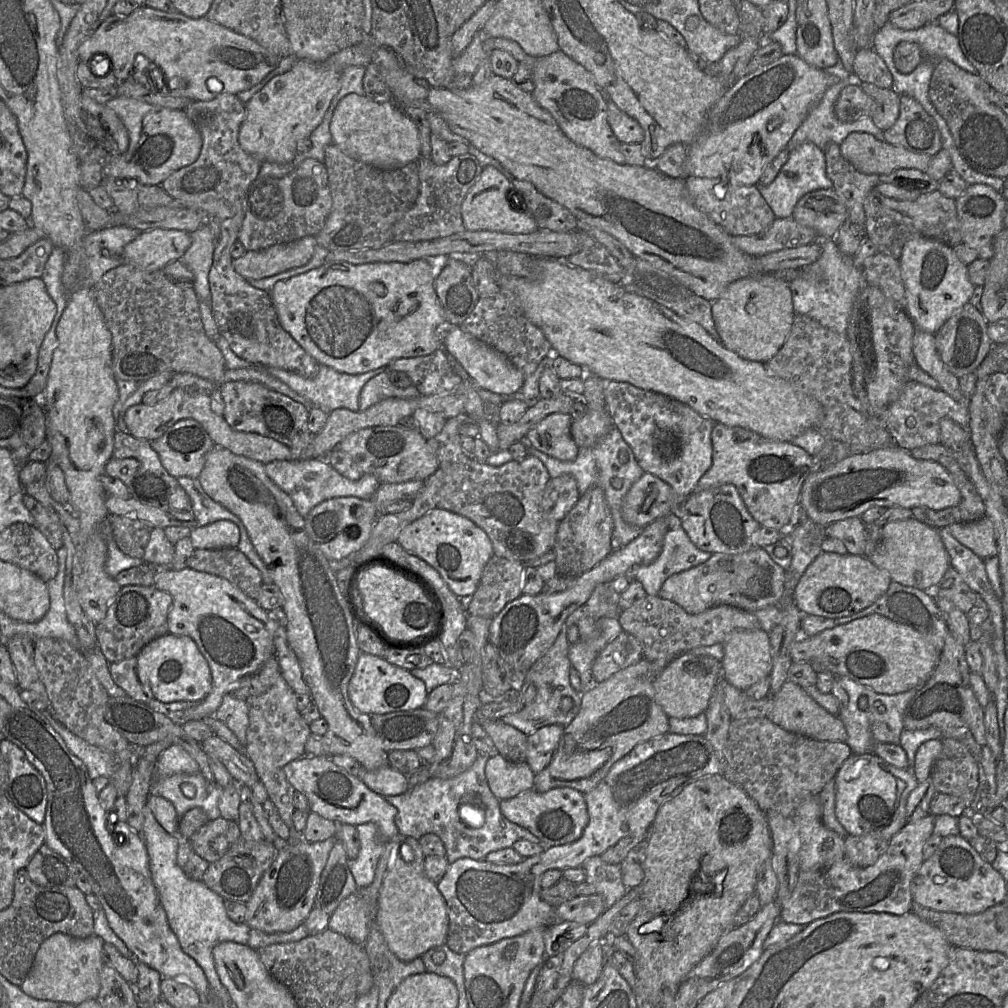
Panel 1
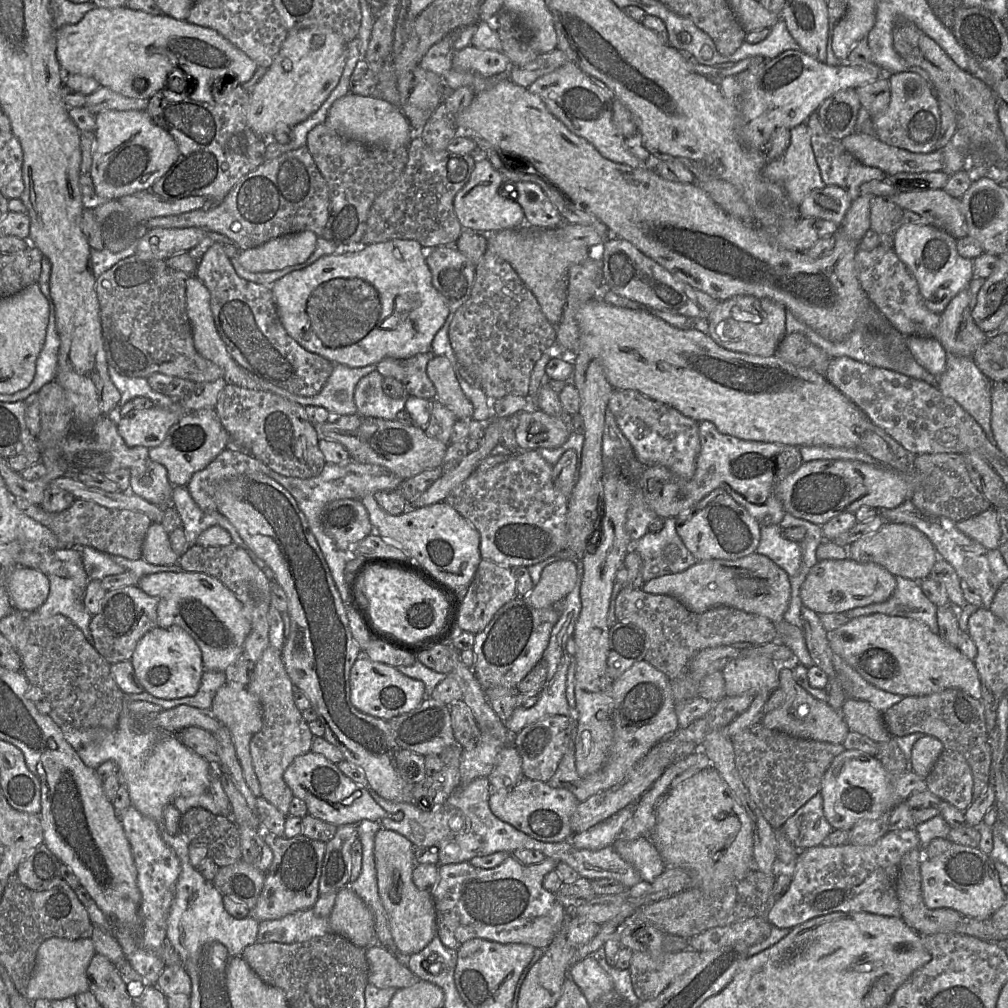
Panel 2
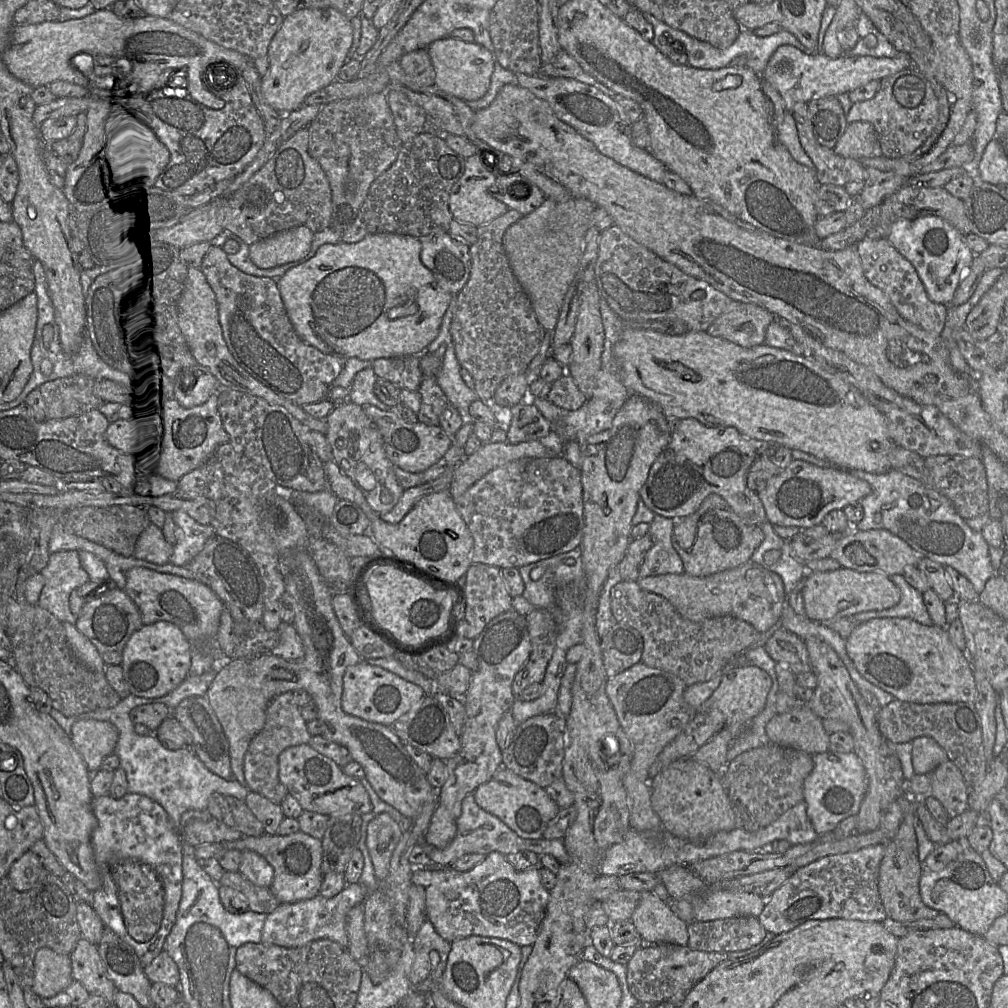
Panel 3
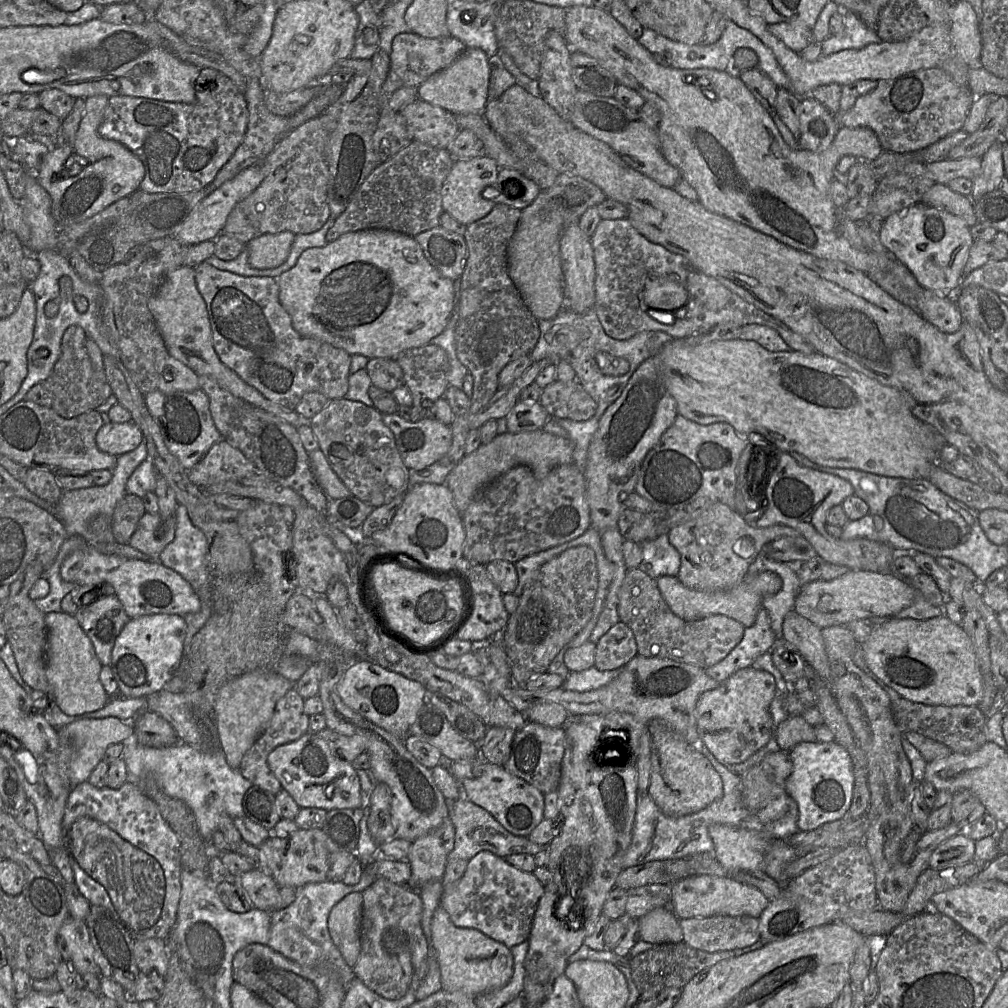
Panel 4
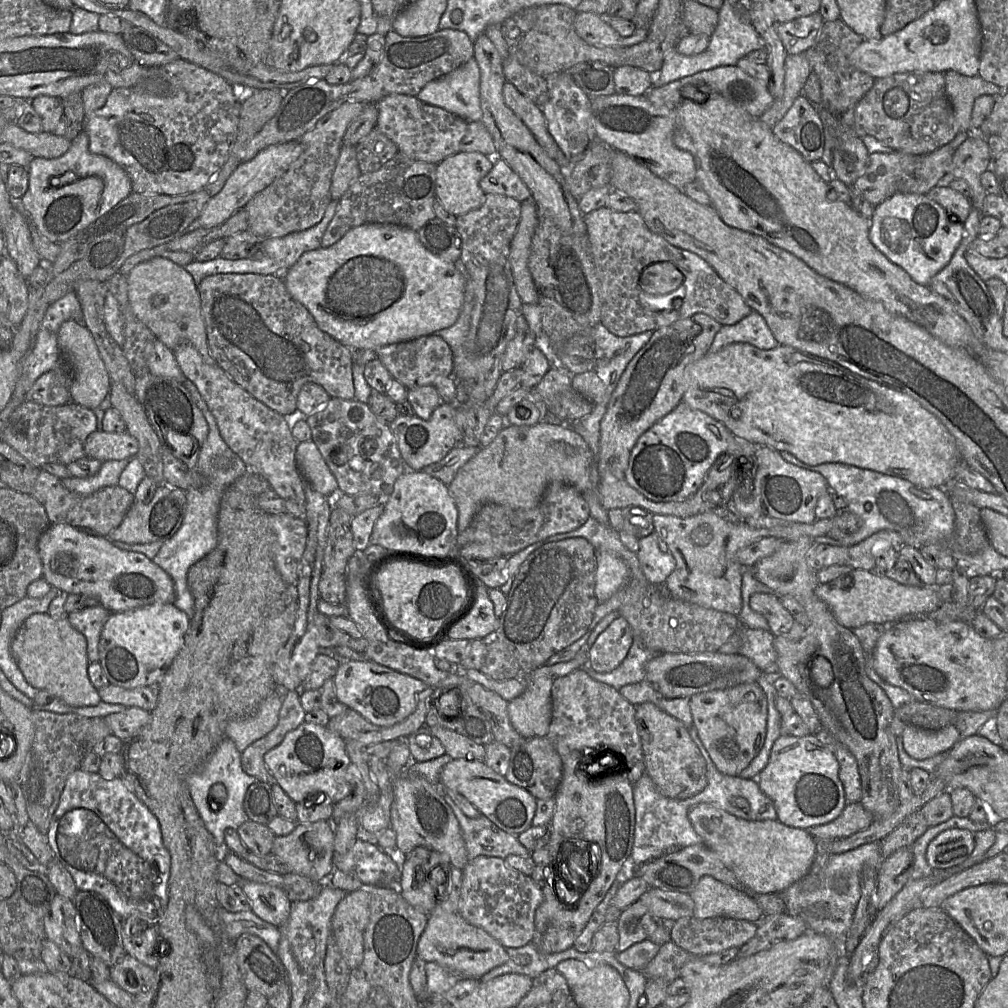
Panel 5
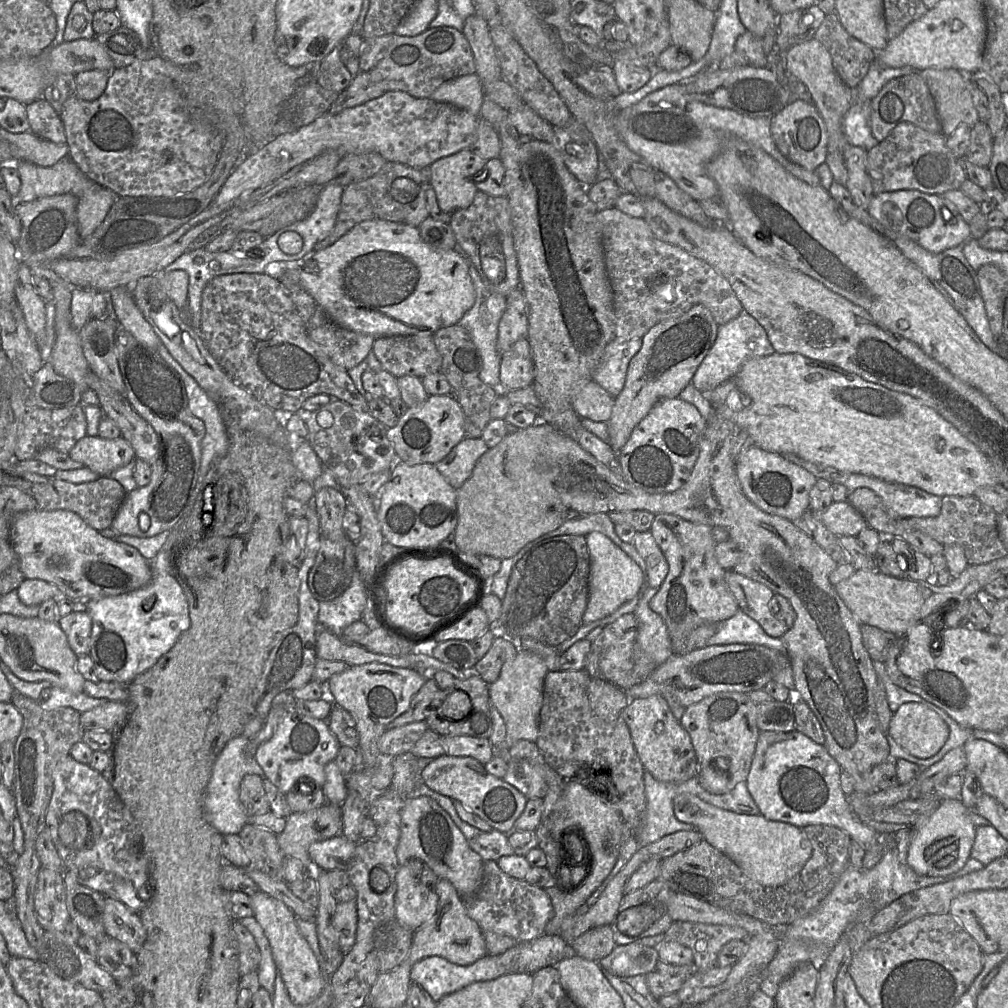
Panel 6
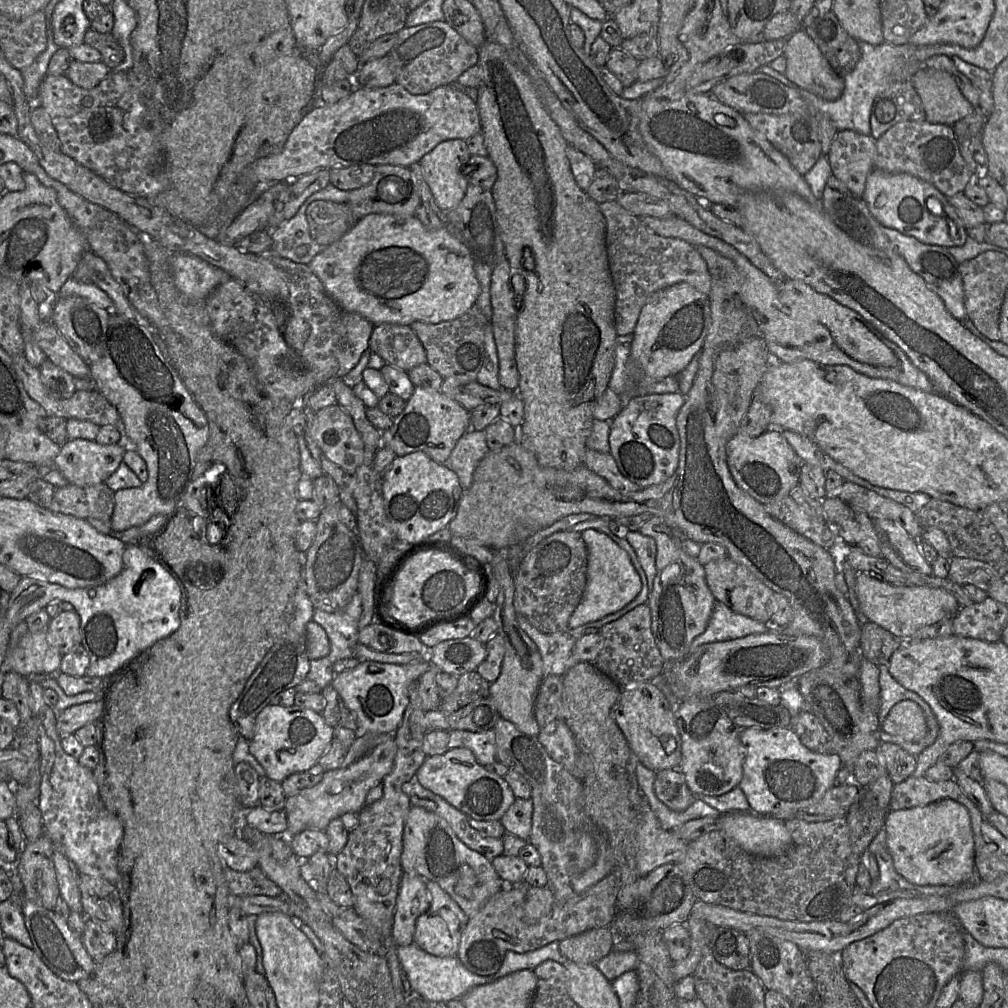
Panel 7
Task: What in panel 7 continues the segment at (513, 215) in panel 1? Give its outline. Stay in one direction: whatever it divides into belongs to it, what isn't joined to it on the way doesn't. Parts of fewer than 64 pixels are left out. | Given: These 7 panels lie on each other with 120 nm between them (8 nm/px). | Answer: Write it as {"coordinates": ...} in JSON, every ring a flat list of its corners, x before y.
{"coordinates":[[450,139,440,142,419,161,424,179,441,210,456,208,465,196,469,186,467,170,471,169,471,173,473,166,468,165,464,174,462,167,471,156,465,140]]}

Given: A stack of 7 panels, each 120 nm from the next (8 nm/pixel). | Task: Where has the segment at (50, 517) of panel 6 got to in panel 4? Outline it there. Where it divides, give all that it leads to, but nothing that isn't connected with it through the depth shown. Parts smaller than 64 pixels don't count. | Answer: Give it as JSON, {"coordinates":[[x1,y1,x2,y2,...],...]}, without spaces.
{"coordinates":[[90,547,71,553,63,561,60,575,64,581,75,583,77,586,110,584,130,618,150,614,184,616,198,612,201,607,200,599,191,585,176,571,160,563,103,554]]}

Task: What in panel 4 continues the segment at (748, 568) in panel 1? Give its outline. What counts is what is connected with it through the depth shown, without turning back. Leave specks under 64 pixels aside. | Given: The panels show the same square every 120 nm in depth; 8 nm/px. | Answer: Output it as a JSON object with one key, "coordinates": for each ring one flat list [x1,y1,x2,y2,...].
{"coordinates":[[770,571,746,575,737,586,728,590,701,591,682,584,676,576,660,576,657,587,672,612,685,620,696,620,714,614,722,614,741,622,745,627,752,626,757,614,762,609,763,598,779,592,783,585,782,578]]}

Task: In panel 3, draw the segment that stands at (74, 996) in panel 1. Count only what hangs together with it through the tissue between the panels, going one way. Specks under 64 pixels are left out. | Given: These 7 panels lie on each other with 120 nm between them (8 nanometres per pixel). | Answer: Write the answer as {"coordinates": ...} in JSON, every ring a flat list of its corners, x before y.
{"coordinates":[[46,947,36,952,34,974,31,989,42,999,51,998,65,991,74,980,70,956,56,953]]}

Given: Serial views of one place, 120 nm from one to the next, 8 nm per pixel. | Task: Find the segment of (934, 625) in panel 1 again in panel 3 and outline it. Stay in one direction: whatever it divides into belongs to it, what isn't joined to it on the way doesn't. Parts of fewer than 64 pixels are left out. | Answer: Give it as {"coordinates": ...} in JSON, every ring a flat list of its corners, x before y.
{"coordinates":[[902,574,890,577,901,590,900,602,888,609,857,613,854,615,856,619,861,623,874,618,906,617,924,625,933,625,932,618,924,604,923,594,907,582]]}

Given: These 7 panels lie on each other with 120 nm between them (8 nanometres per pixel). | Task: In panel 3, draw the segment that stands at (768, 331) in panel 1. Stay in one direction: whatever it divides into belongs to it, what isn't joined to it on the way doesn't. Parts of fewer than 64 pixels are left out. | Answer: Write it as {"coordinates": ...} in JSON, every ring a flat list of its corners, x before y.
{"coordinates":[[736,301,709,326,707,333,750,348,764,344,766,330,773,321,775,316,767,310]]}

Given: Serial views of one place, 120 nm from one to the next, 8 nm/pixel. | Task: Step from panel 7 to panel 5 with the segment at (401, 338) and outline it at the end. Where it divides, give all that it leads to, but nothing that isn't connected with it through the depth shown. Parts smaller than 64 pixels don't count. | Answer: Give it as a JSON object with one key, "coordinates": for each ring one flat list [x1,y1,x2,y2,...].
{"coordinates":[[437,333,385,345,376,350,376,355,392,377,408,389,434,385,435,380,439,377,453,376,453,352,448,343]]}

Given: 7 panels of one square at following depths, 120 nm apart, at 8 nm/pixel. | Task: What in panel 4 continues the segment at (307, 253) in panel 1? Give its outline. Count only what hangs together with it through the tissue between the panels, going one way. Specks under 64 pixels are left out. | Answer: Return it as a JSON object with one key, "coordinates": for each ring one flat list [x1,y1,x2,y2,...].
{"coordinates":[[290,231,264,234,249,241,246,245,249,262,257,269,280,266,289,256,295,234]]}

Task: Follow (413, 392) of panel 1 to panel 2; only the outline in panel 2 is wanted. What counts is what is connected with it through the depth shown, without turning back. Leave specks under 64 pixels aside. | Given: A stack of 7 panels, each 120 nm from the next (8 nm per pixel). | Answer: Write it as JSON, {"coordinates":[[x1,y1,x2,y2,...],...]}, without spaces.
{"coordinates":[[372,371,363,376,357,383,354,393,355,404,358,413,364,416,384,418,387,420,396,419,399,411,405,409,407,395,401,398,391,398,387,396,382,389,384,376,378,371]]}

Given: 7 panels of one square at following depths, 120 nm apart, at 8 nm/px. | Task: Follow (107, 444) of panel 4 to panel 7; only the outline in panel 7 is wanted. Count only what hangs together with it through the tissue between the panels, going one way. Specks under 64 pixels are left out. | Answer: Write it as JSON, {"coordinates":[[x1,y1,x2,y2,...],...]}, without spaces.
{"coordinates":[[67,440,61,445,53,466,70,484,96,485,105,482,117,470,127,447,124,442,102,445,96,440]]}

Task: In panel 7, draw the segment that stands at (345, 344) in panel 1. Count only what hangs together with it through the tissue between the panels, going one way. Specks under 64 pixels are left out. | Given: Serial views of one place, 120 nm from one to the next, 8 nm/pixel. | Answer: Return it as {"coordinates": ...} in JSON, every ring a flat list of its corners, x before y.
{"coordinates":[[372,213,356,221,340,239,315,255,308,266,344,310,357,313,374,325,410,326,415,321,437,324,454,320,475,305,480,284,474,264,470,249,446,227,431,230,417,216]]}

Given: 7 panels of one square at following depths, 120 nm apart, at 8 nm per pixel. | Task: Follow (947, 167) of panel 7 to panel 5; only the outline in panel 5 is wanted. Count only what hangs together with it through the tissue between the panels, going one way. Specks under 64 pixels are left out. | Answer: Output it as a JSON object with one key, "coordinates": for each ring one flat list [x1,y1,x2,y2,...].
{"coordinates":[[899,151,871,153,864,174,852,185,853,199,849,204,858,211,862,200,866,200,872,205,877,206,896,193,899,179,903,173,910,173,914,170,915,160,916,155]]}

